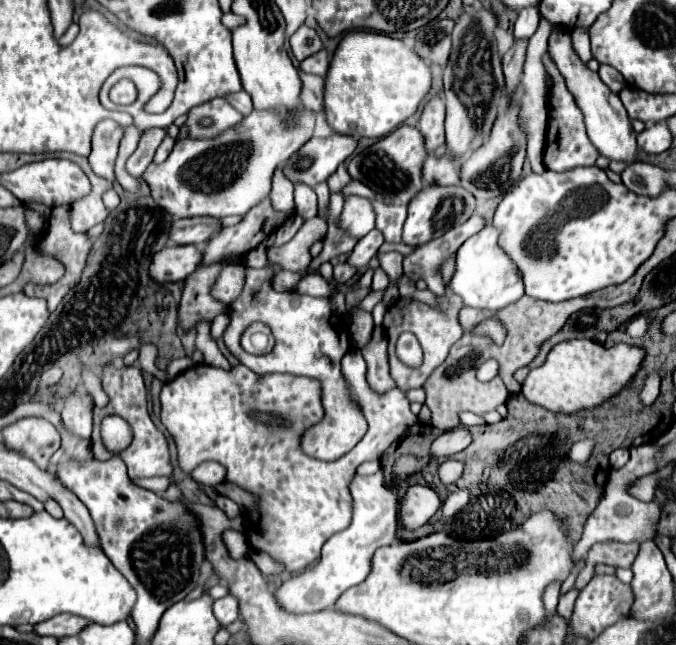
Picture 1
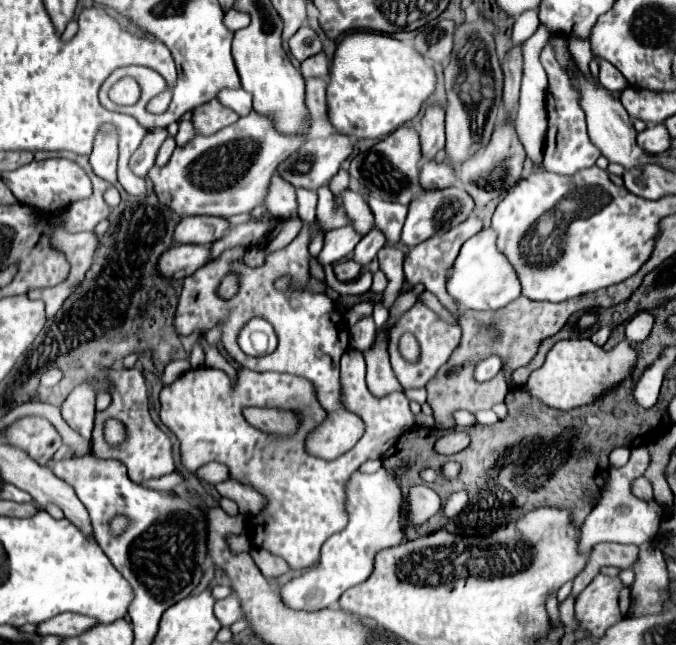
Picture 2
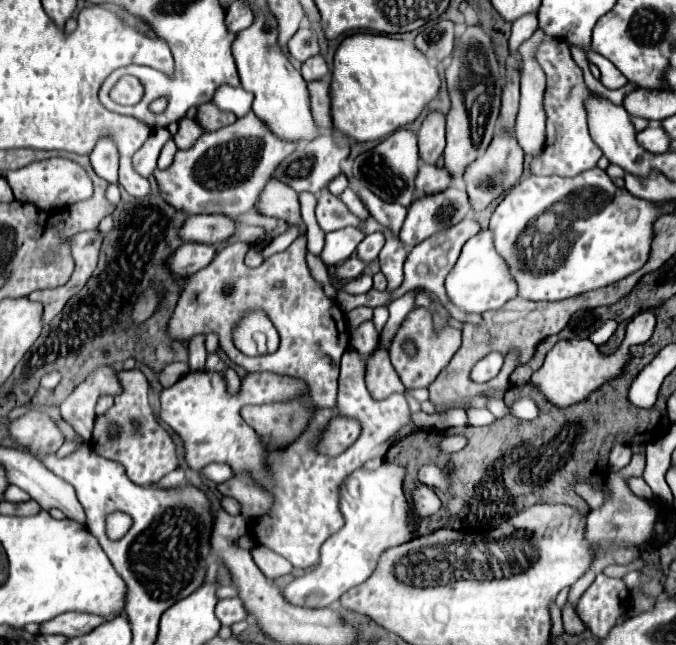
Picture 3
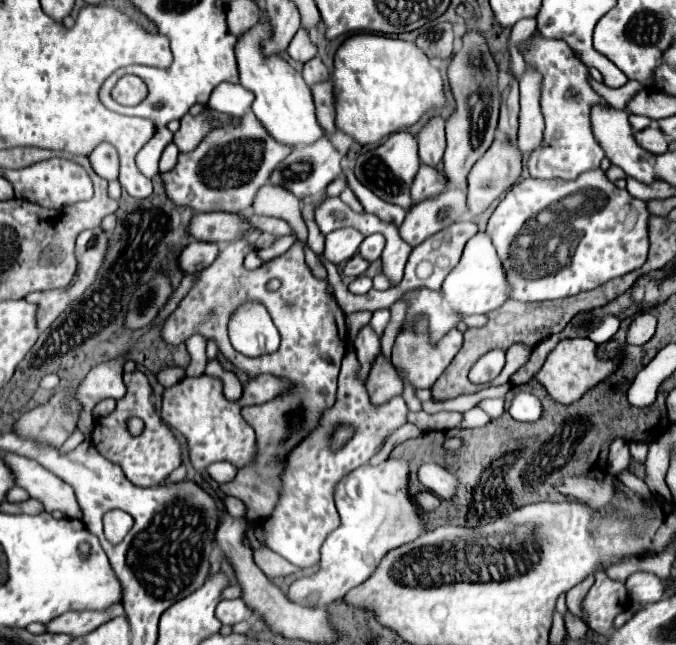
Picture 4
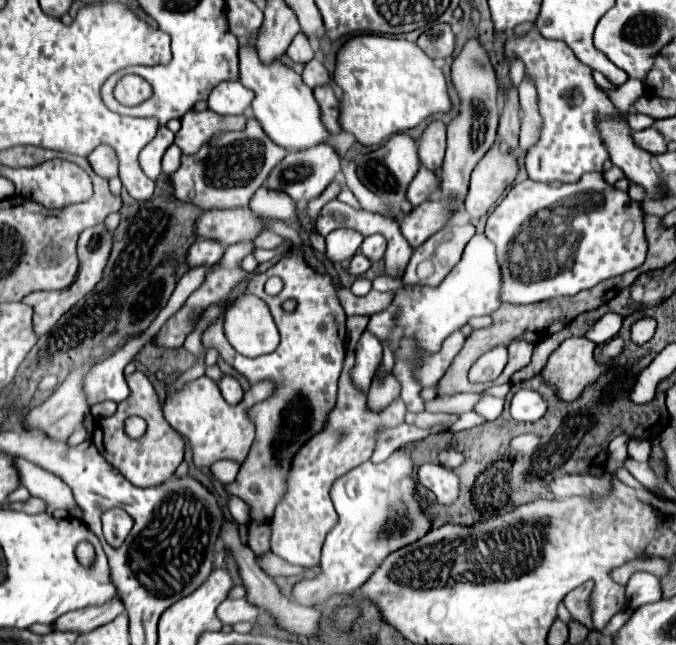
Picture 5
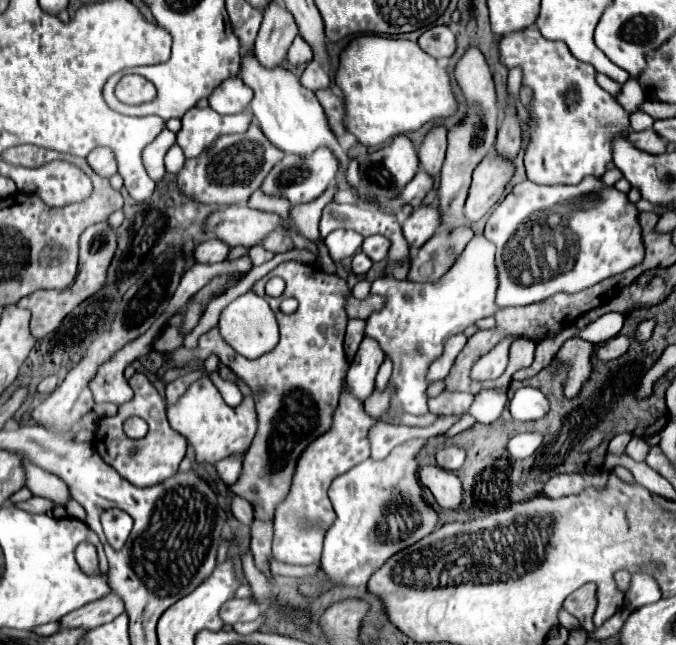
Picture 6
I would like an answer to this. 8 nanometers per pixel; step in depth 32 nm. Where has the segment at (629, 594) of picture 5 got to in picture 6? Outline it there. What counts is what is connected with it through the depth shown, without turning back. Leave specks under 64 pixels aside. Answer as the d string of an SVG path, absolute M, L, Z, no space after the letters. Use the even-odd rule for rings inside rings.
M636 574L632 576L630 588L626 592L626 608L628 610L638 610L640 606L658 602L660 596L660 588L656 584L656 580L652 580L652 576L648 574Z

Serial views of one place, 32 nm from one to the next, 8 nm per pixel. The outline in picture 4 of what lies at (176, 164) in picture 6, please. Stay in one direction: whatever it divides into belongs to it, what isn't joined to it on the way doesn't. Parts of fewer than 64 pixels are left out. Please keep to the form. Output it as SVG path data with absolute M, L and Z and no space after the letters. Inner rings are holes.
M174 142L168 144L168 148L164 148L164 152L162 152L162 156L160 156L160 172L168 172L168 170L172 170L172 168L176 166L178 152L180 152L180 150L176 148Z

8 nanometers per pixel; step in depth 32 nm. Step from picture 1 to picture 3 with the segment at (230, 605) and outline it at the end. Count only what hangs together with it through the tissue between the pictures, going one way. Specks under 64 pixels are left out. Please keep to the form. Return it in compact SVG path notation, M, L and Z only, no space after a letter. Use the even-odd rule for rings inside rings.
M226 598L226 600L218 600L218 604L216 604L216 618L224 626L232 626L234 622L244 620L246 616L248 614L246 614L240 598Z

